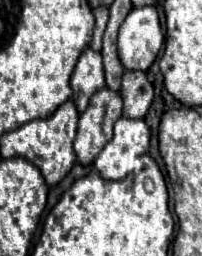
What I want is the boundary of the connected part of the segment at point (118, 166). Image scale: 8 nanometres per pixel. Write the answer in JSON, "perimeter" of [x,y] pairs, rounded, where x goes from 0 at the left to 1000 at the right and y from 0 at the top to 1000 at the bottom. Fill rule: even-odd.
{"perimeter":[[[594,457],[564,480],[564,535],[465,621],[465,660],[525,707],[594,707],[663,668],[673,629],[733,598],[743,512],[703,465]]]}

